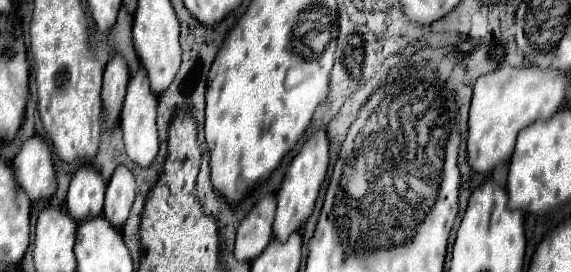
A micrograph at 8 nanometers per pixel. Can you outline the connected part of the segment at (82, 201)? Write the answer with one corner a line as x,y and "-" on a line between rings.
81,166
69,184
67,192
67,212
79,222
83,218
95,216
103,212
103,190
105,190
105,180
99,174
97,168
93,166

